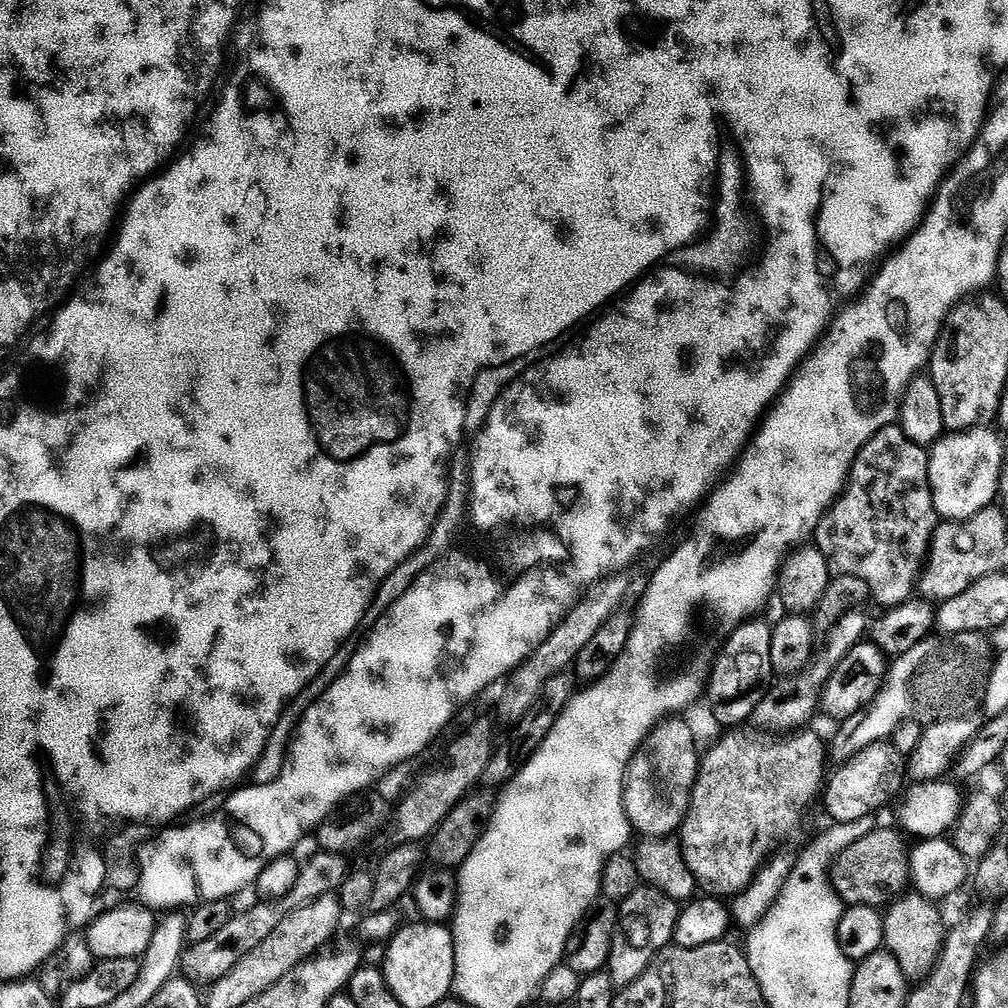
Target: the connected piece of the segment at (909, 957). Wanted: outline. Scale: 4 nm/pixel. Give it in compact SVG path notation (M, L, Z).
M921 894L913 895L901 896L887 909L884 916L884 944L892 951L889 952L891 959L896 960L909 981L924 982L935 970L944 948L946 925L940 913L941 905L937 901Z

